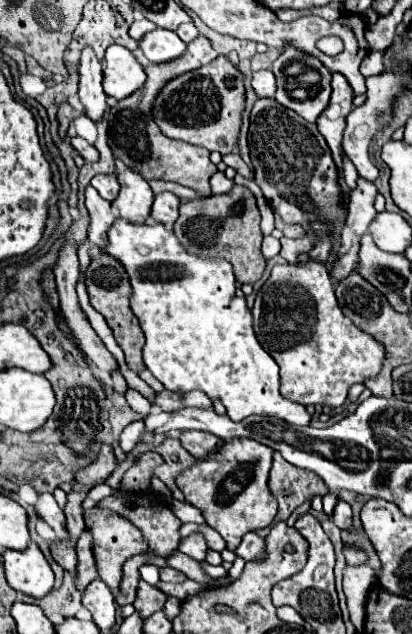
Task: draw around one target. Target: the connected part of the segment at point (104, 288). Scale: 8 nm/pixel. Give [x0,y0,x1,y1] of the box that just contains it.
[85,255,145,373]

